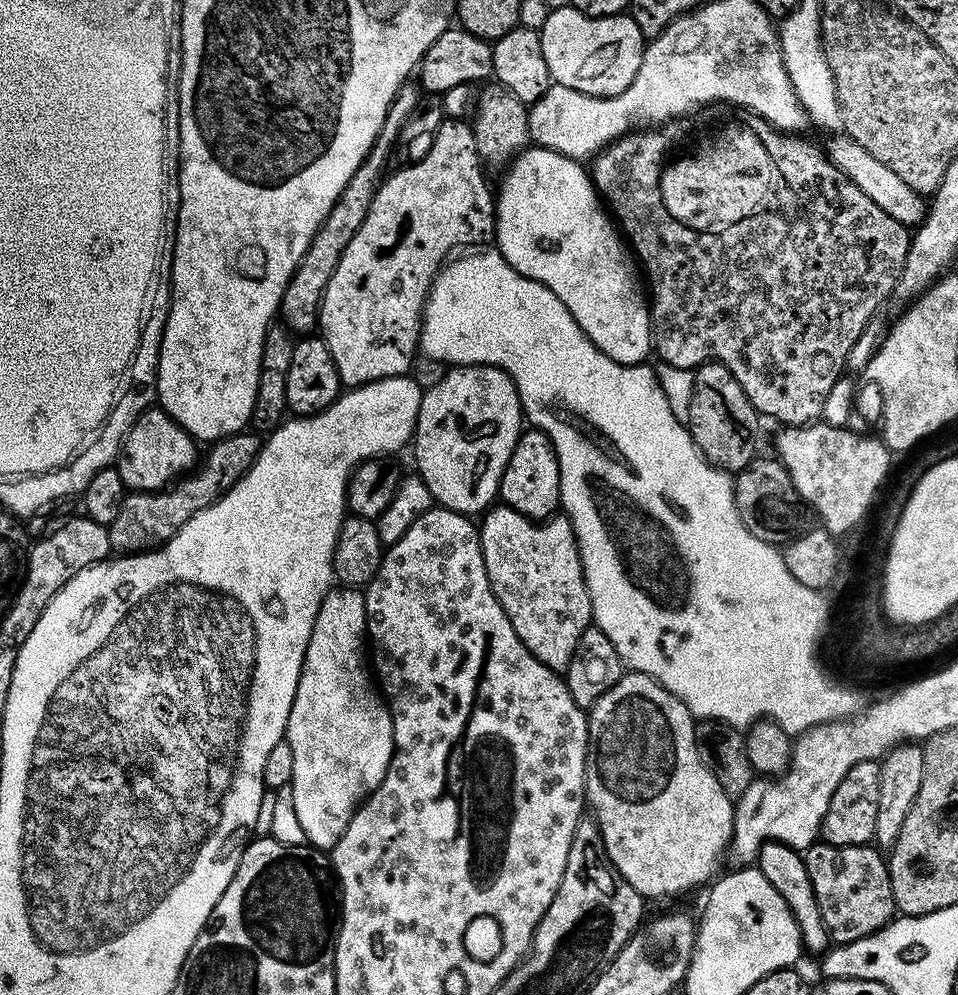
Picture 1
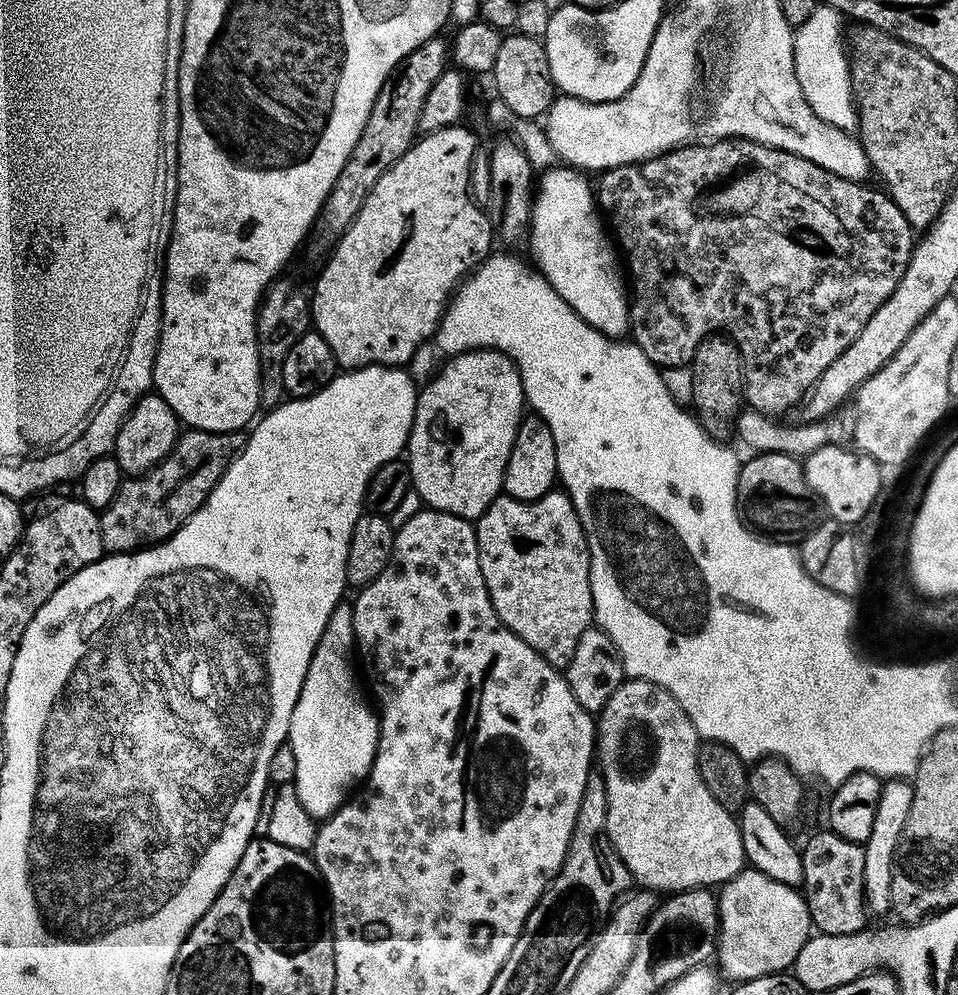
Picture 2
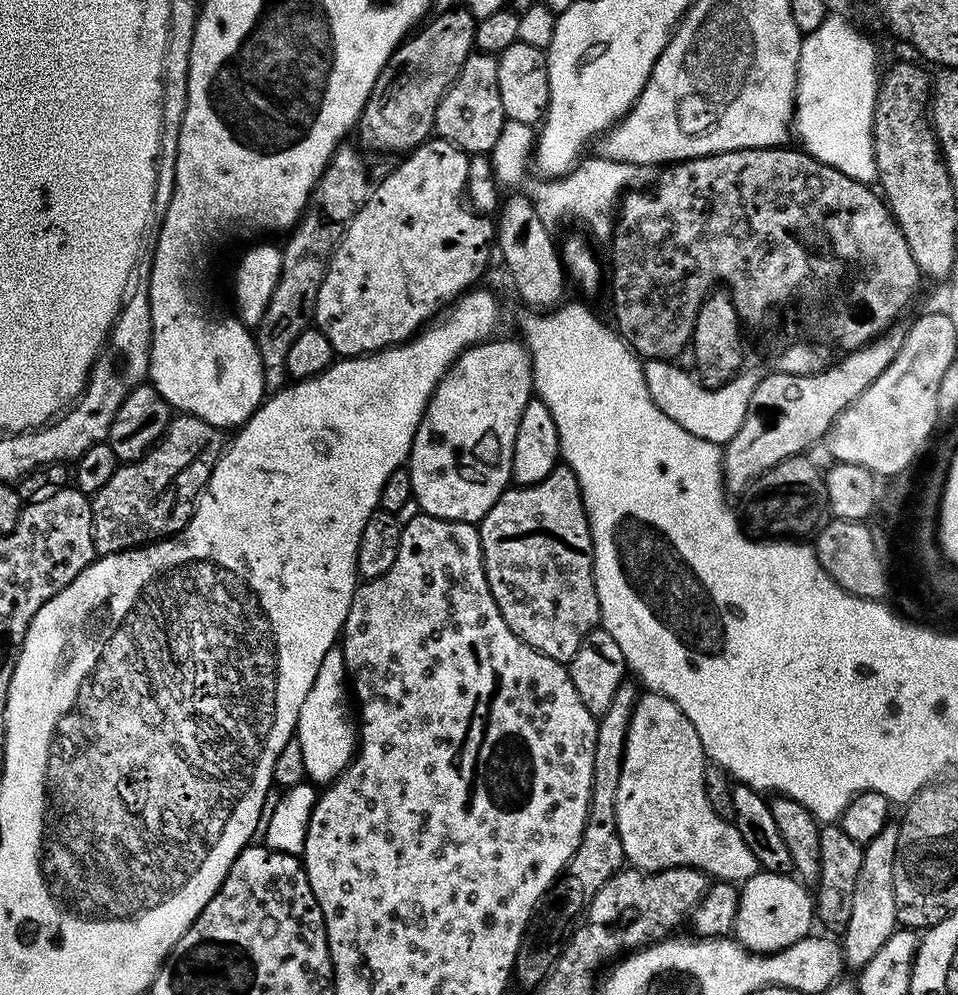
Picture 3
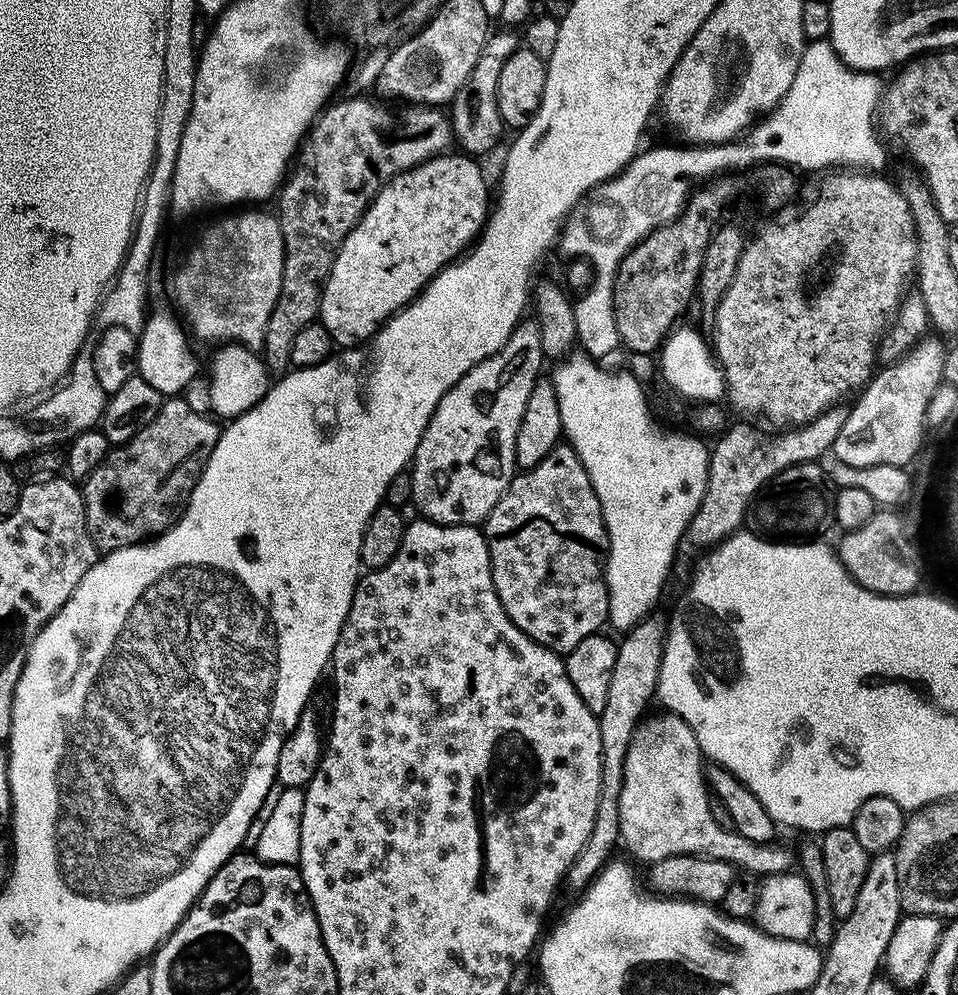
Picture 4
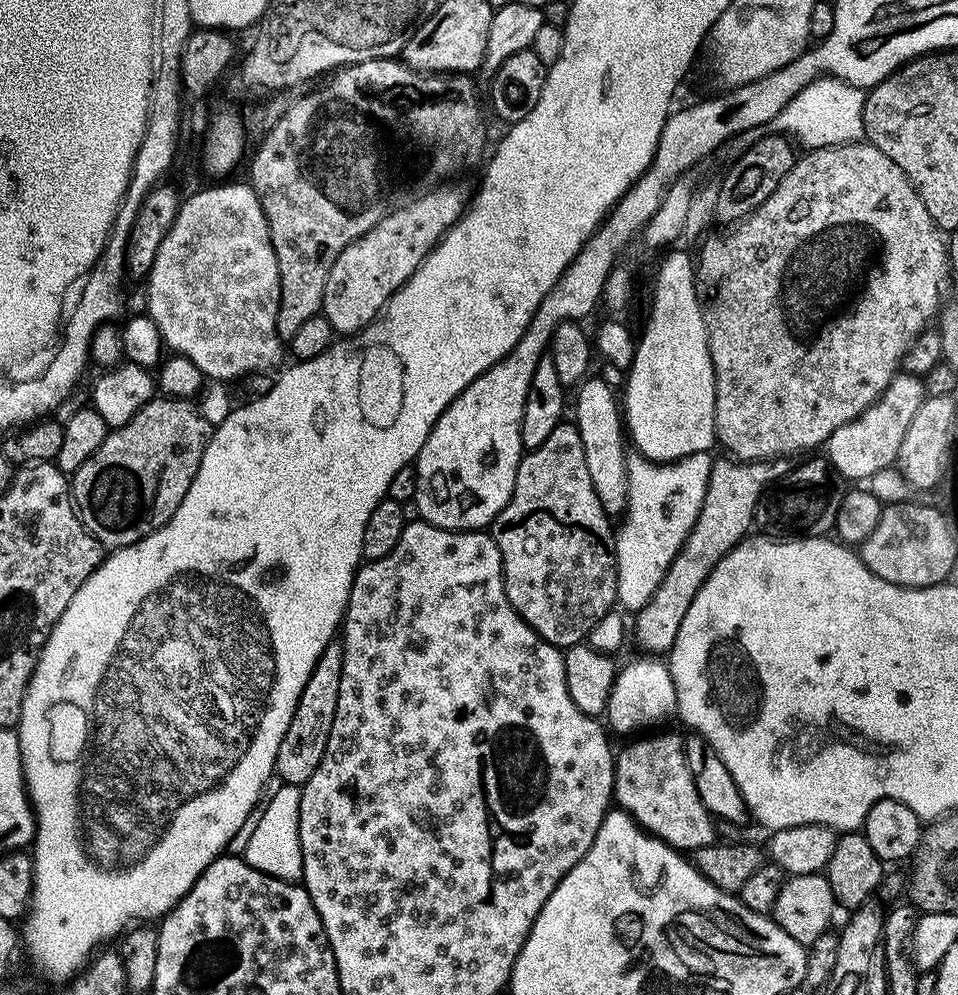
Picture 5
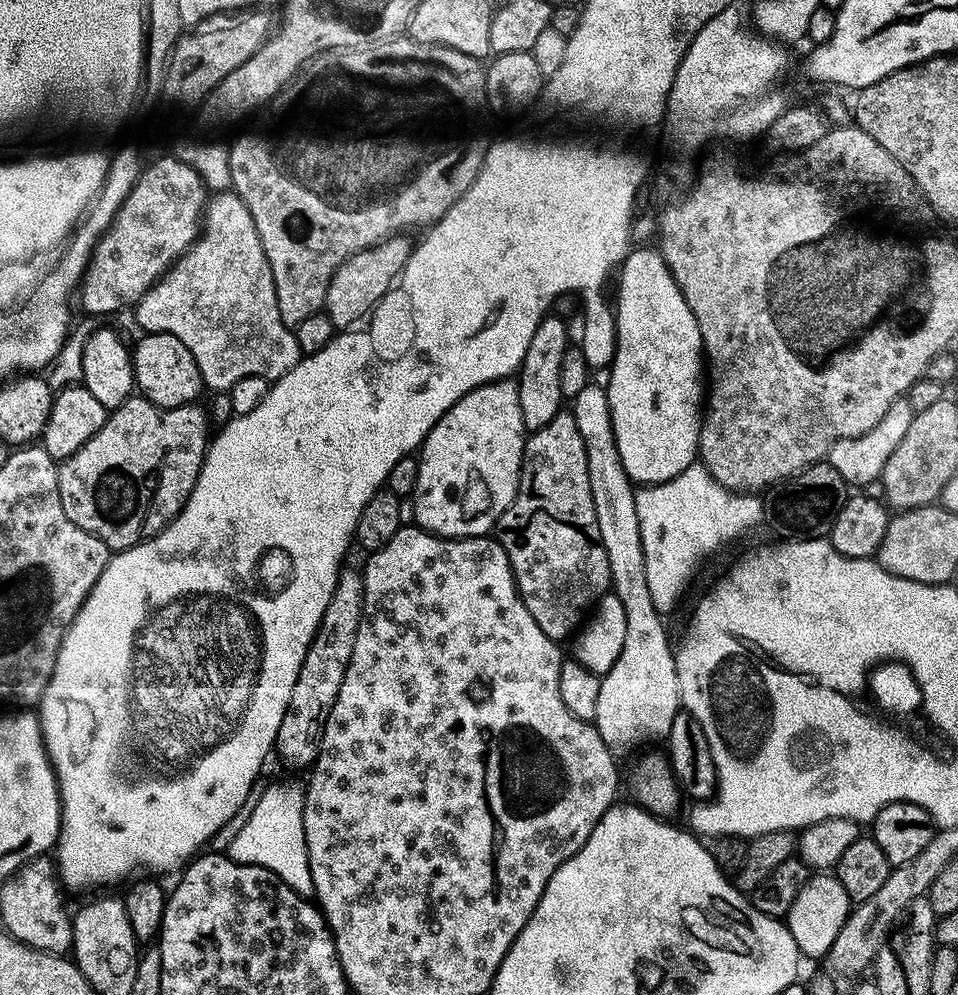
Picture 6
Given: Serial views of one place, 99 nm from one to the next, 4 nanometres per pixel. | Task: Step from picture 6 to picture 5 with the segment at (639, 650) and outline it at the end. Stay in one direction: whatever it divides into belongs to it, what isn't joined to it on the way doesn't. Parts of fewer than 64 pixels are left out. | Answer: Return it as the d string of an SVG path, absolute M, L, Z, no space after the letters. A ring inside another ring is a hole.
M587 377L576 390L574 402L573 423L581 435L583 450L585 451L586 467L589 469L590 480L594 485L595 494L609 517L616 518L625 513L628 504L628 467L626 448L626 434L623 427L622 410L616 395L611 388L600 378ZM650 656L638 658L617 671L605 710L607 725L613 733L628 734L658 724L677 713L677 692L667 665L661 659Z

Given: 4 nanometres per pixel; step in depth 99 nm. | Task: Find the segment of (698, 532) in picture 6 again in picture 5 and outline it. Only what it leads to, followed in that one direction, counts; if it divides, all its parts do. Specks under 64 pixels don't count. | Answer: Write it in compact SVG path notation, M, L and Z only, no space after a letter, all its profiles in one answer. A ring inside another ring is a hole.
M706 452L655 466L646 466L638 454L627 457L628 504L622 520L624 529L621 532L619 529L615 538L618 586L632 591L625 591L622 596L623 603L624 600L628 603L629 613L635 614L651 598L676 551L684 545L702 510L713 463L713 457Z

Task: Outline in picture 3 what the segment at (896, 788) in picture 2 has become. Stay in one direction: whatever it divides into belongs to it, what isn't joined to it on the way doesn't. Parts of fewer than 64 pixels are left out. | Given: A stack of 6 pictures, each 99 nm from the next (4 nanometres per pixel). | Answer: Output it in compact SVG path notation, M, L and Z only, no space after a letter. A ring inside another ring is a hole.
M890 822L878 834L878 838L863 845L862 870L858 870L858 882L854 886L854 903L850 909L850 922L842 930L842 951L845 965L849 969L865 968L886 946L886 938L896 931L896 903L894 902L894 854L898 850L898 834L900 825Z

